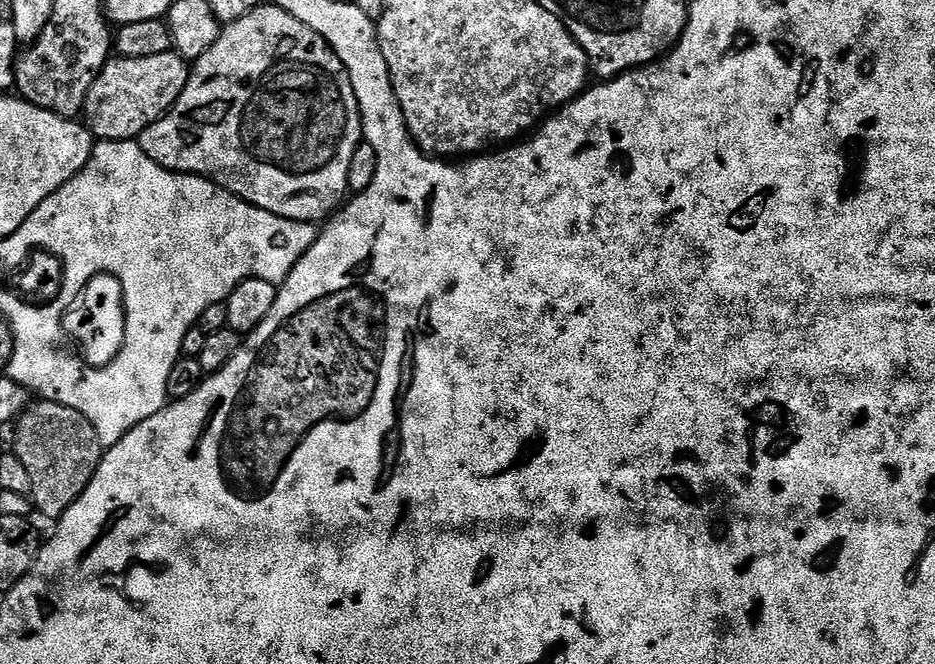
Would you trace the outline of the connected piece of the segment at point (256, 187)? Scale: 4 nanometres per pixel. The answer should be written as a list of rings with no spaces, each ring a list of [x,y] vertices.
[[[268,2],[268,4],[261,3],[253,12],[246,13],[233,24],[223,25],[218,42],[214,42],[214,46],[210,46],[210,50],[206,50],[206,54],[199,56],[191,65],[188,81],[176,105],[162,119],[154,121],[140,135],[138,143],[147,156],[171,172],[187,172],[189,176],[206,176],[219,188],[225,188],[230,194],[275,216],[281,216],[287,220],[320,222],[331,217],[345,203],[349,195],[350,158],[354,158],[354,150],[362,142],[363,135],[364,127],[360,121],[358,98],[354,98],[354,86],[350,86],[350,74],[338,58],[338,54],[334,54],[332,47],[317,32],[310,30],[310,26],[294,18],[294,14],[286,14],[286,10],[277,8],[275,3]]]

